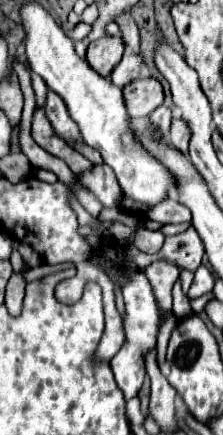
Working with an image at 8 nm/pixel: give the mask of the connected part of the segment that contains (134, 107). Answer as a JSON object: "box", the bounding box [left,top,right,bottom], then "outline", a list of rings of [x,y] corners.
{"box":[122,77,164,119],"outline":[[[156,77],[136,79],[130,85],[126,85],[122,93],[128,107],[128,115],[134,119],[150,115],[158,105],[164,103],[164,89]]]}

